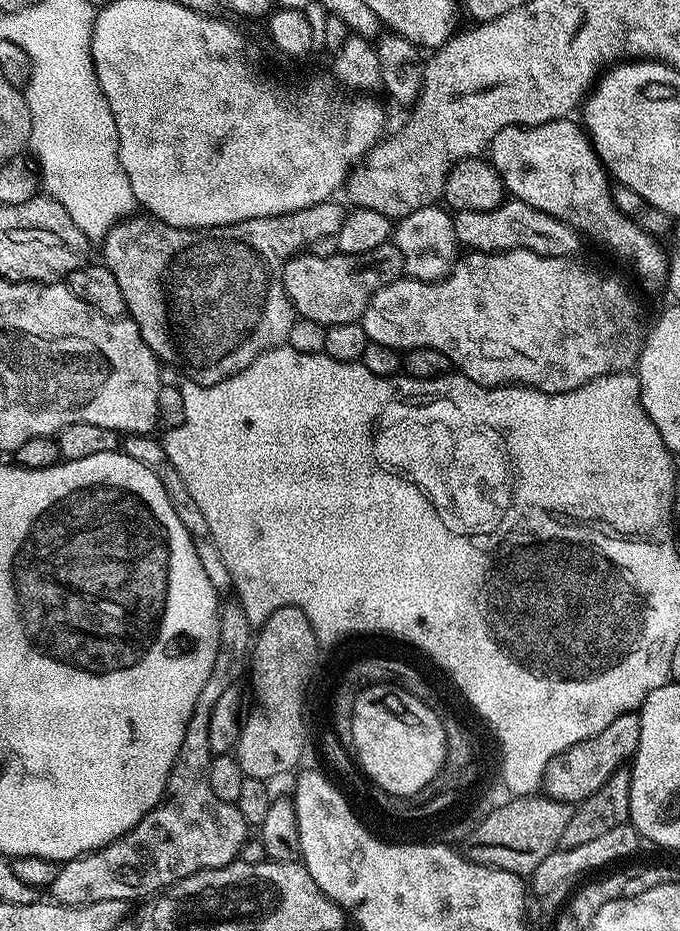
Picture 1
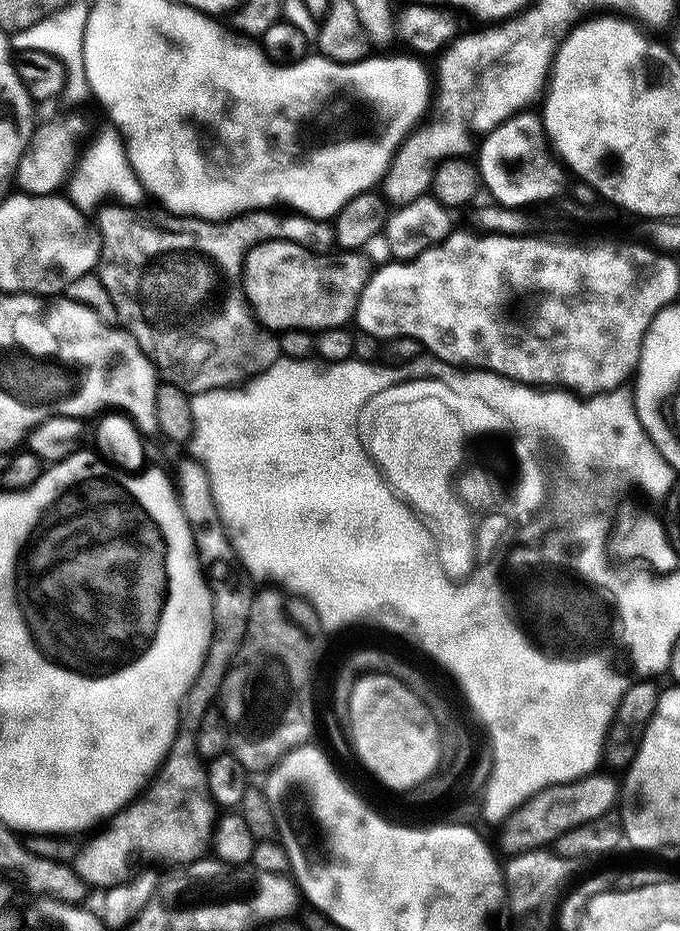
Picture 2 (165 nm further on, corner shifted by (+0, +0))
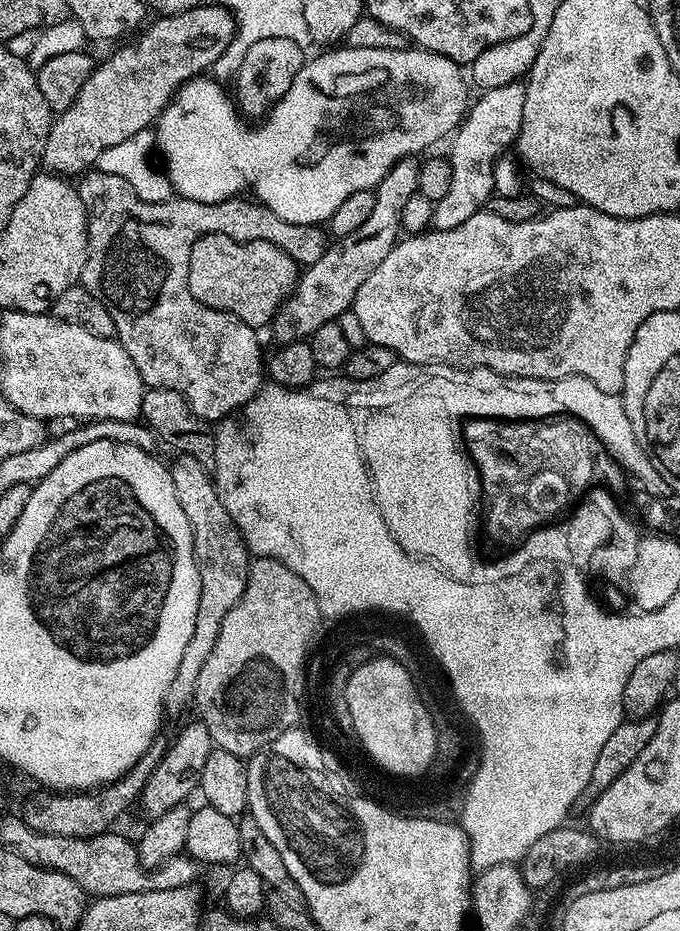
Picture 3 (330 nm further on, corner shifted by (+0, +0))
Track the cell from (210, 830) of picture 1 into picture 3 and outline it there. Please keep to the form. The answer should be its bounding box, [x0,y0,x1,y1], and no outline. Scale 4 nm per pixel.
[167,455,250,701]

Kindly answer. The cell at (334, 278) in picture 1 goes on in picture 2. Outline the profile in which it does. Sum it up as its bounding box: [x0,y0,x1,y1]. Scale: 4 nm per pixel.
[242,240,374,334]

